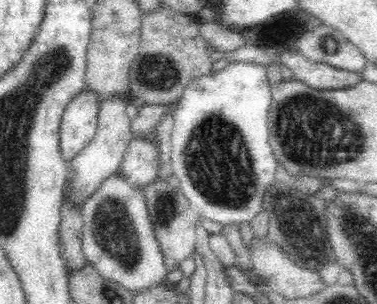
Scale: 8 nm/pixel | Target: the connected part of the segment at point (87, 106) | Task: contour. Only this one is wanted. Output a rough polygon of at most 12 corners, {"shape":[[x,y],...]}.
{"shape":[[88,91],[69,100],[58,123],[66,163],[93,139],[99,105]]}

